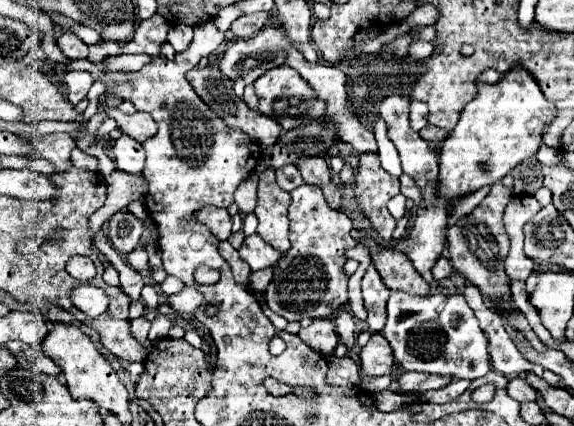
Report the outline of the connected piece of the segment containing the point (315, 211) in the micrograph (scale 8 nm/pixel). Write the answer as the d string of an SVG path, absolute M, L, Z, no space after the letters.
M301 184L291 192L291 206L289 206L289 220L291 220L291 250L281 256L281 260L275 264L275 274L273 274L273 284L265 290L265 302L267 306L287 318L287 320L301 320L301 318L329 318L335 314L339 308L347 304L347 274L343 270L345 264L345 248L353 248L355 240L351 238L351 220L345 212L333 210L325 196L323 190L315 184Z

